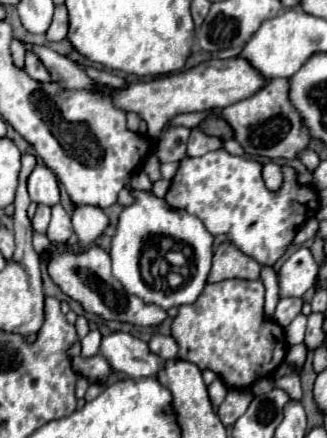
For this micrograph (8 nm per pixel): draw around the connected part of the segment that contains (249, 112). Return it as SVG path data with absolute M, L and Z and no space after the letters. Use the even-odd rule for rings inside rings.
M271 78L253 96L221 110L221 118L231 126L233 138L241 144L245 154L253 158L265 156L265 158L291 160L297 156L299 150L303 150L309 144L311 140L309 130L303 126L297 110L291 106L287 92L289 92L287 78Z

